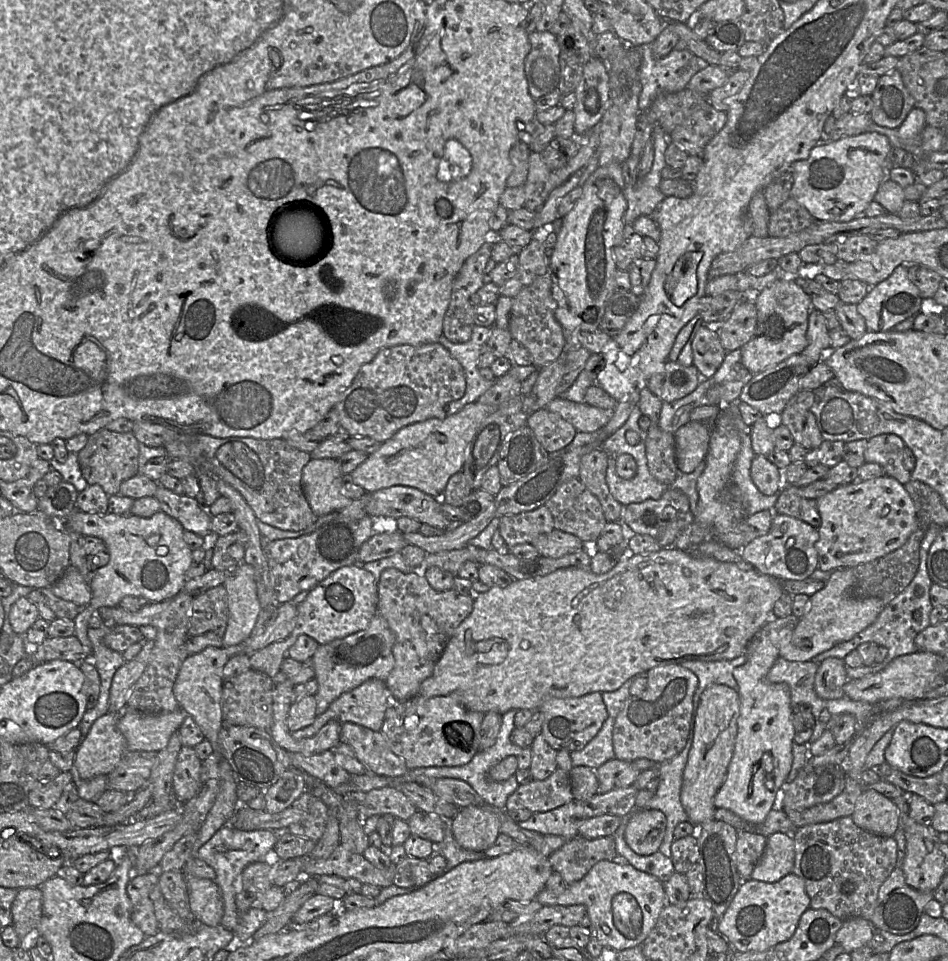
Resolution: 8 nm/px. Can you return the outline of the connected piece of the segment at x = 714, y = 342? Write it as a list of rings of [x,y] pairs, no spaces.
[[[701,326],[692,341],[693,365],[702,379],[711,378],[724,361],[726,351],[715,331]]]

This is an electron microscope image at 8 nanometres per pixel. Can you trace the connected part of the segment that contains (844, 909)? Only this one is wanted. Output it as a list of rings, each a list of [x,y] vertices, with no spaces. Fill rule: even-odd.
[[[849,816],[830,822],[796,828],[792,838],[795,851],[792,873],[804,881],[806,893],[810,898],[809,907],[812,909],[826,909],[842,921],[853,917],[861,917],[871,921],[879,888],[897,866],[897,843],[895,838],[867,832],[859,828]],[[847,881],[854,885],[854,891],[851,893],[842,891],[842,885]]]

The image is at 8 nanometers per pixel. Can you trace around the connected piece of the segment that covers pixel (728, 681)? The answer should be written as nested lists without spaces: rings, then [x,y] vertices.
[[[740,655],[731,660],[719,661],[684,661],[682,667],[690,670],[698,678],[698,685],[693,695],[694,699],[694,718],[702,692],[710,685],[722,684],[734,689],[738,693],[738,686],[732,675],[733,670],[746,662],[746,655]]]

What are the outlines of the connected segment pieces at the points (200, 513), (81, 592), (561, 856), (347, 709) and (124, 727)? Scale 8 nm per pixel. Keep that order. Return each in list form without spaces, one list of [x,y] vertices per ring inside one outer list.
[[[161,485],[158,486],[154,497],[160,503],[160,511],[179,521],[184,530],[202,537],[212,534],[212,516],[195,498],[176,494]]]
[[[71,565],[50,586],[50,589],[57,597],[71,601],[79,607],[89,605],[92,598],[90,586],[79,570]]]
[[[579,836],[567,840],[549,857],[549,861],[553,871],[559,873],[569,885],[580,881],[599,861],[612,861],[617,856],[612,836],[597,839]]]
[[[371,678],[340,695],[324,713],[317,715],[313,724],[291,734],[295,739],[313,737],[331,720],[380,731],[385,712],[392,702],[385,682]]]
[[[125,707],[120,712],[118,728],[127,742],[128,751],[164,749],[172,734],[179,730],[188,714],[178,708],[164,714],[144,714]]]

